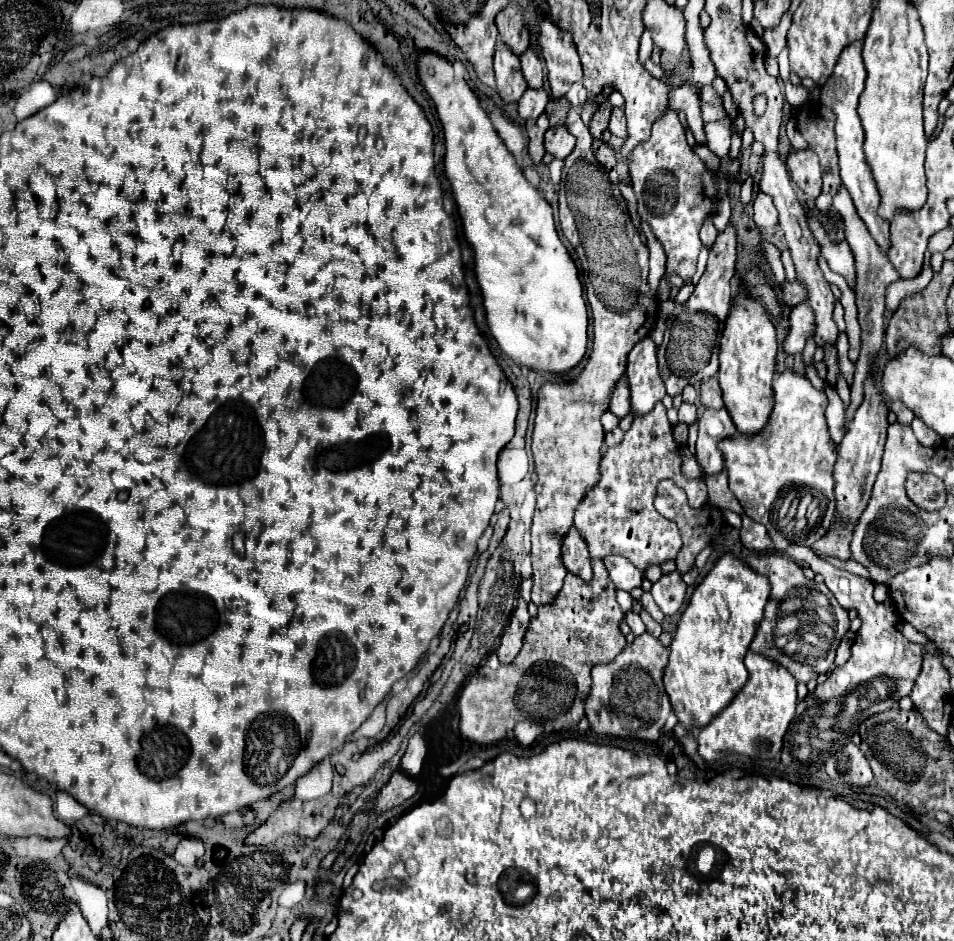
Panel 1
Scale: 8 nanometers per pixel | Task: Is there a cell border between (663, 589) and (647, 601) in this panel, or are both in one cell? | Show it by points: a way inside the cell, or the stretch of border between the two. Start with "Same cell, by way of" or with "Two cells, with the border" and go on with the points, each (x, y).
Two cells, with the border (651, 592), (652, 596), (654, 597), (654, 600), (656, 601), (656, 604), (658, 605), (658, 608), (660, 608), (660, 610), (664, 613), (665, 617)

